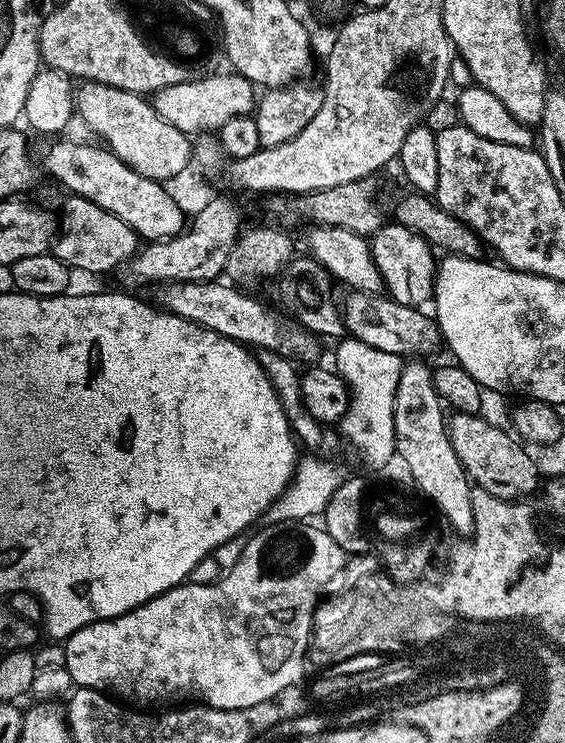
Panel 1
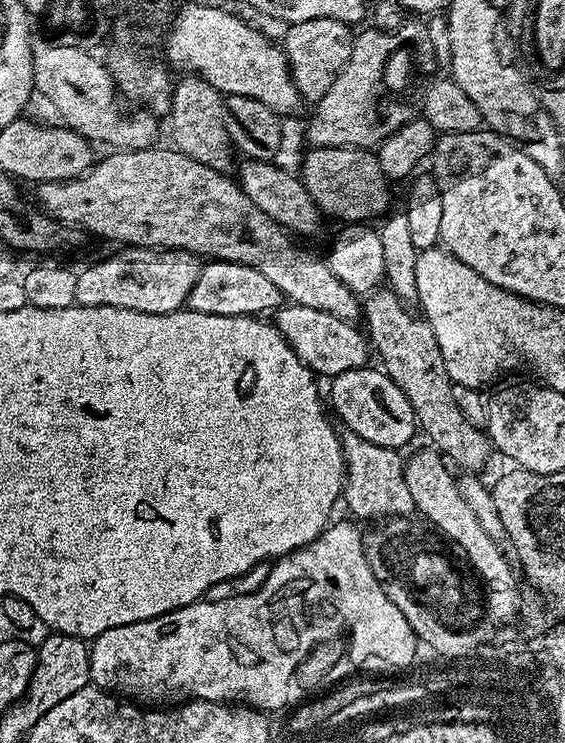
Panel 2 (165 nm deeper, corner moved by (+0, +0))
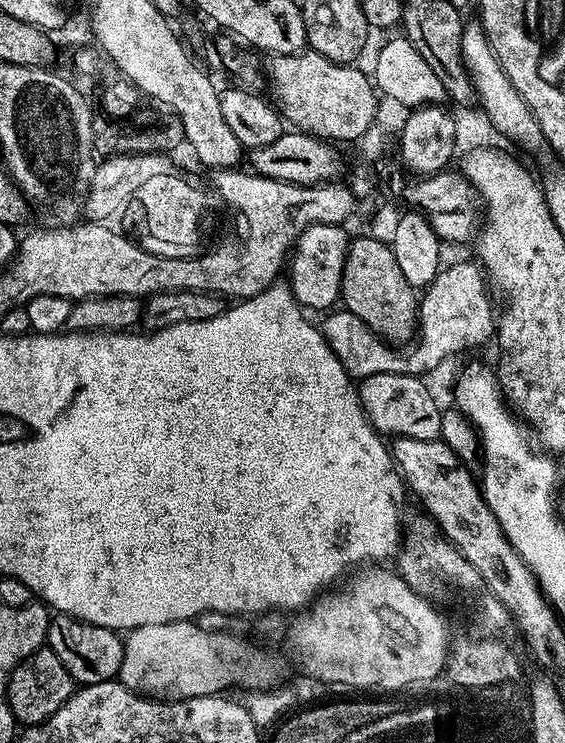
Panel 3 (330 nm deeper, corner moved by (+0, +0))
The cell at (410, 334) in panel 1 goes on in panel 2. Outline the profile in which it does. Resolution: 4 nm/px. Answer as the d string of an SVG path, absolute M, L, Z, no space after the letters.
M160 147L129 152L109 151L110 154L105 160L97 159L78 178L41 183L37 187L40 189L37 190L35 199L39 207L61 225L71 226L85 233L93 232L104 240L117 240L117 245L120 246L184 248L208 260L225 260L238 262L242 266L254 266L254 270L266 274L266 278L270 278L270 282L278 286L285 301L311 306L314 310L326 310L326 314L334 314L334 318L351 322L361 319L361 297L351 292L338 278L334 278L327 259L320 257L319 260L314 253L295 248L292 245L293 237L278 221L264 214L246 196L235 179L225 173L215 172L208 166L202 166L202 162L194 162L194 158L186 158L186 154L176 151L175 147Z

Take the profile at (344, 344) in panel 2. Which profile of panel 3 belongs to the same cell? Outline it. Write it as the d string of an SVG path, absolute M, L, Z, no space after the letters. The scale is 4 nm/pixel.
M469 260L452 264L449 268L448 265L441 267L432 283L423 289L418 300L418 327L414 339L407 346L393 346L374 330L370 330L370 326L366 326L366 322L362 322L362 318L352 312L329 311L325 315L329 316L322 323L322 331L330 350L334 350L338 362L342 362L349 376L363 378L397 372L423 377L424 372L434 371L447 356L456 356L467 348L476 348L488 339L491 341L497 322L494 308L492 312L493 297L483 268L479 263Z

